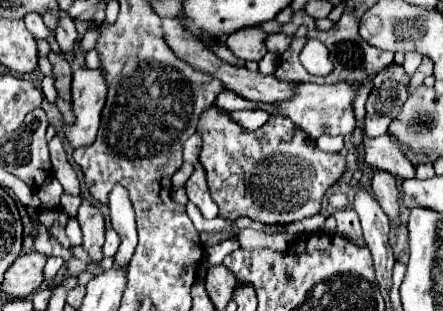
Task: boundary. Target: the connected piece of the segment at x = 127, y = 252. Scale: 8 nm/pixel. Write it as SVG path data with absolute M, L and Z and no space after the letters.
M115 185L113 191L109 193L109 209L111 209L111 227L121 237L115 263L127 263L131 261L137 245L137 229L135 229L135 213L131 207L129 191L123 185Z

